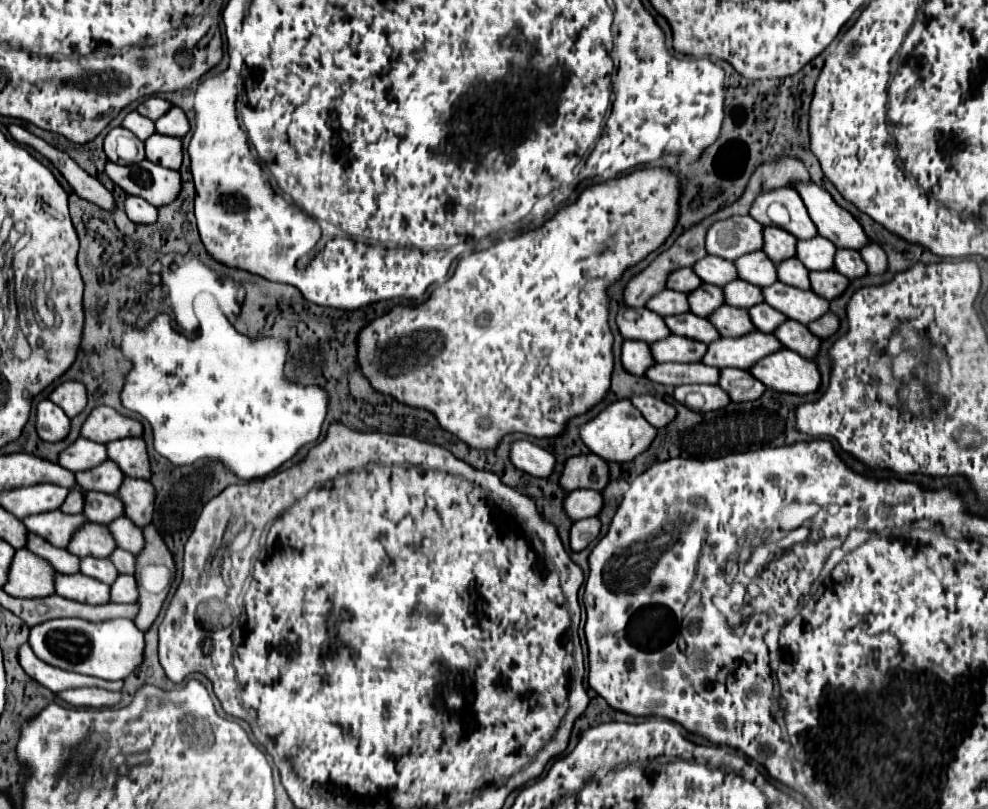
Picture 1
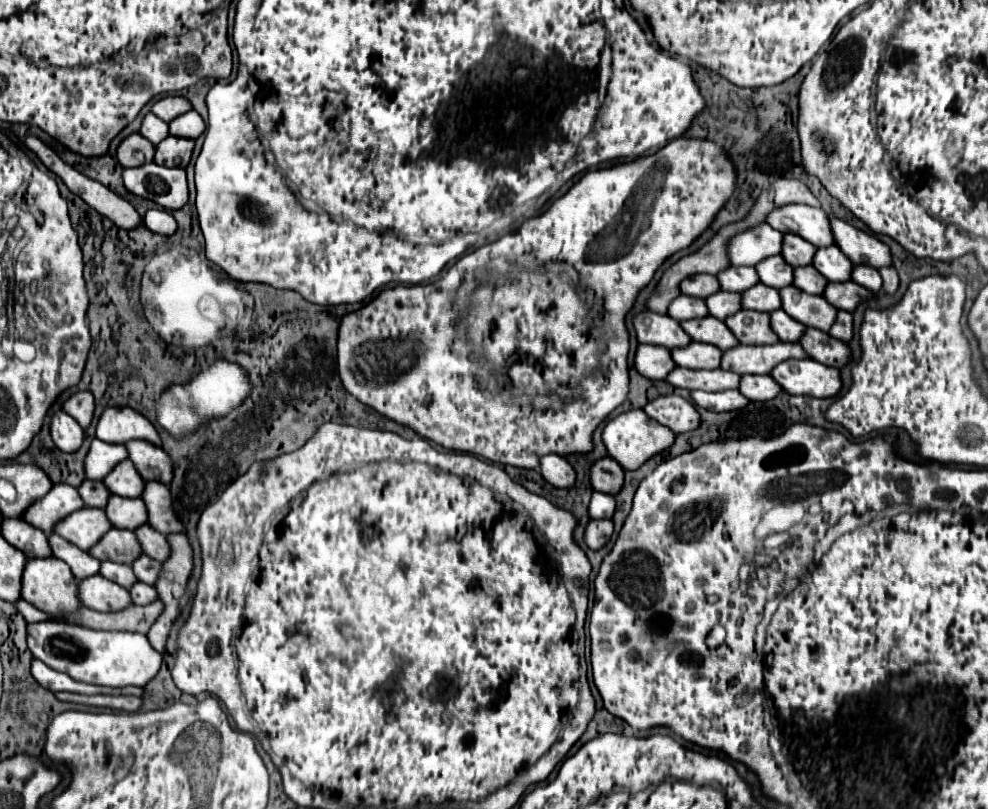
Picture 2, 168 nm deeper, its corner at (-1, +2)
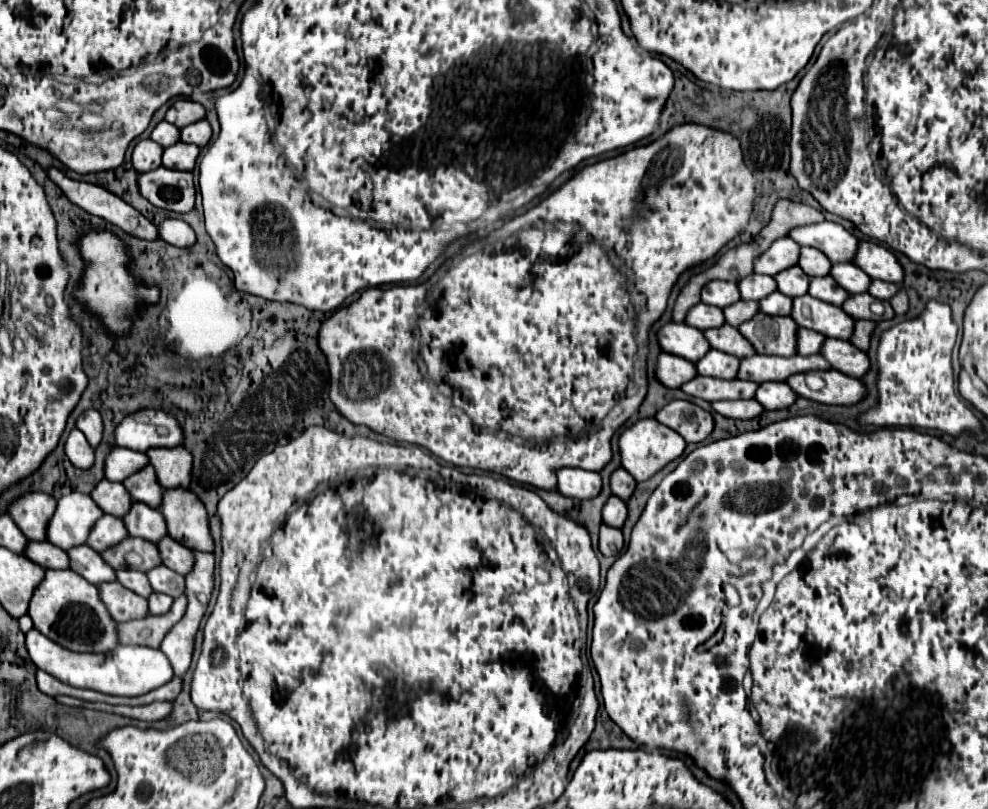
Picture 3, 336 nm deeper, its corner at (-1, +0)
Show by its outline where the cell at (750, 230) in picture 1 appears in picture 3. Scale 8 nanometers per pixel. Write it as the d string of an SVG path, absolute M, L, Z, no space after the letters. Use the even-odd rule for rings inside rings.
M780 237L776 239L768 251L758 255L754 259L754 271L764 273L764 275L776 275L778 271L792 267L798 263L798 243L794 243L790 237Z

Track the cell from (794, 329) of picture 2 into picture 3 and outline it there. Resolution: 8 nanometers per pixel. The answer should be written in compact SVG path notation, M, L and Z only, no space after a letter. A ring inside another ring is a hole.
M798 327L796 331L796 351L798 355L814 355L818 353L818 347L822 345L824 337L818 335L816 331L806 331L802 327Z

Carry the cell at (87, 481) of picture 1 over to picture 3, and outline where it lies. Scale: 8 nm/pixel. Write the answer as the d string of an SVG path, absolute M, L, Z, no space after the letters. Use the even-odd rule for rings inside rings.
M146 465L140 471L132 473L122 481L126 491L134 501L142 501L154 509L158 509L158 503L162 501L162 487L156 483L154 467Z

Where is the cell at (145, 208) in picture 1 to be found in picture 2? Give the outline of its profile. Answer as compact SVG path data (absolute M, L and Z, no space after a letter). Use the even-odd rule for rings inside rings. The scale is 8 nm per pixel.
M150 209L146 215L144 215L144 225L152 231L152 233L158 233L158 235L174 235L176 229L178 229L178 223L176 219L172 217L170 211L160 211L160 209Z

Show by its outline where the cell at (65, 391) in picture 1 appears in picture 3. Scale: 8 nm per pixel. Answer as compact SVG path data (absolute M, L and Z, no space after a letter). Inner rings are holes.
M86 409L78 419L76 419L76 427L86 435L88 443L92 447L96 447L102 439L102 419L100 413L96 409Z

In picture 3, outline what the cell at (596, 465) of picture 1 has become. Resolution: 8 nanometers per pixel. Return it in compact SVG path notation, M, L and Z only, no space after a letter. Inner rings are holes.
M618 467L618 469L610 475L610 491L612 491L612 495L620 497L622 501L626 501L626 499L632 495L634 487L636 487L634 477L632 477L630 473L626 473L622 467Z

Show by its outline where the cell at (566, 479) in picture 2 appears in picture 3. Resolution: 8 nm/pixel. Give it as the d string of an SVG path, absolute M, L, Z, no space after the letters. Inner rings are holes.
M564 467L556 469L556 477L558 477L558 491L566 497L590 499L596 497L602 489L602 479L594 471Z

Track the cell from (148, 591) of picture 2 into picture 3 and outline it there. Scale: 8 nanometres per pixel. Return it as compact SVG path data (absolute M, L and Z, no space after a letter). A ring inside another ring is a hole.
M152 593L148 597L148 611L150 611L150 615L162 615L162 613L166 613L170 609L170 603L172 603L170 595Z

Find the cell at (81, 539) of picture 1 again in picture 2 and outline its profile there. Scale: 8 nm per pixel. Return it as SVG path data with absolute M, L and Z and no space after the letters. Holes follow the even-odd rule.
M114 527L90 549L90 555L100 561L116 561L116 563L120 561L120 563L132 565L132 561L136 561L142 555L142 547L134 531Z

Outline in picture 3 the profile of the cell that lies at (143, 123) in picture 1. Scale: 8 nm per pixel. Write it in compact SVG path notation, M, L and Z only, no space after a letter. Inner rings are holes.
M160 121L156 127L154 127L154 131L150 133L150 139L152 141L158 141L162 147L170 147L170 145L174 145L174 141L178 141L178 127L174 127L174 125L170 125L168 121Z

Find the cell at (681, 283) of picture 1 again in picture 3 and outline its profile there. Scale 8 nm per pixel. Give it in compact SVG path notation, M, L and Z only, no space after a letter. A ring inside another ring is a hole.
M710 281L702 289L702 303L714 305L714 307L728 307L730 303L736 303L740 299L738 287L732 281Z

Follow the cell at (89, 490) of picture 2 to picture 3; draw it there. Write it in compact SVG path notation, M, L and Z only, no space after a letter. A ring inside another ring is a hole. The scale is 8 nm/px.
M102 479L90 493L90 497L96 501L96 505L104 511L110 513L114 517L122 517L126 515L126 511L130 509L130 495L126 493L126 489L122 487L122 483L112 483L108 479Z

